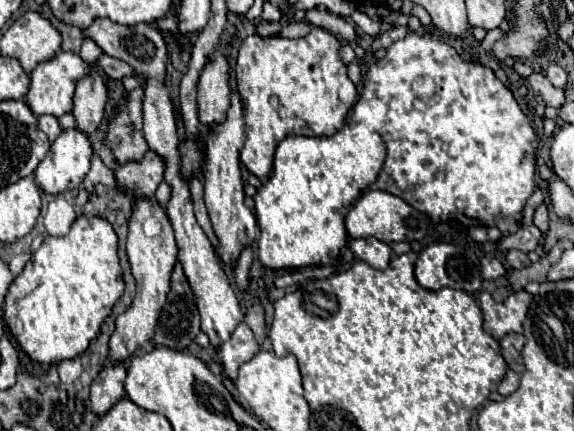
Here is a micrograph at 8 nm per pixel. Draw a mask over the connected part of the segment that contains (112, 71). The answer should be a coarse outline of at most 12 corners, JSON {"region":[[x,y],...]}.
{"region":[[103,54],[97,64],[107,76],[137,76],[133,66]]}

